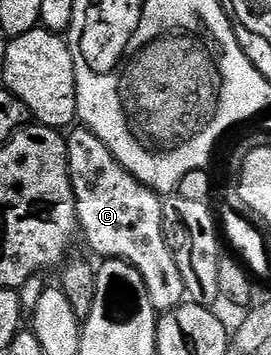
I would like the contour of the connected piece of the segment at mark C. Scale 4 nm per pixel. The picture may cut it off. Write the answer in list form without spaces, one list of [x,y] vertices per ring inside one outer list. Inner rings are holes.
[[[75,127],[66,134],[66,138],[69,175],[82,240],[83,237],[87,240],[88,247],[99,259],[124,261],[137,267],[137,271],[141,271],[141,279],[145,279],[156,314],[168,313],[184,304],[187,297],[185,279],[181,279],[177,259],[173,259],[173,251],[163,230],[164,198],[125,171],[93,130]]]

